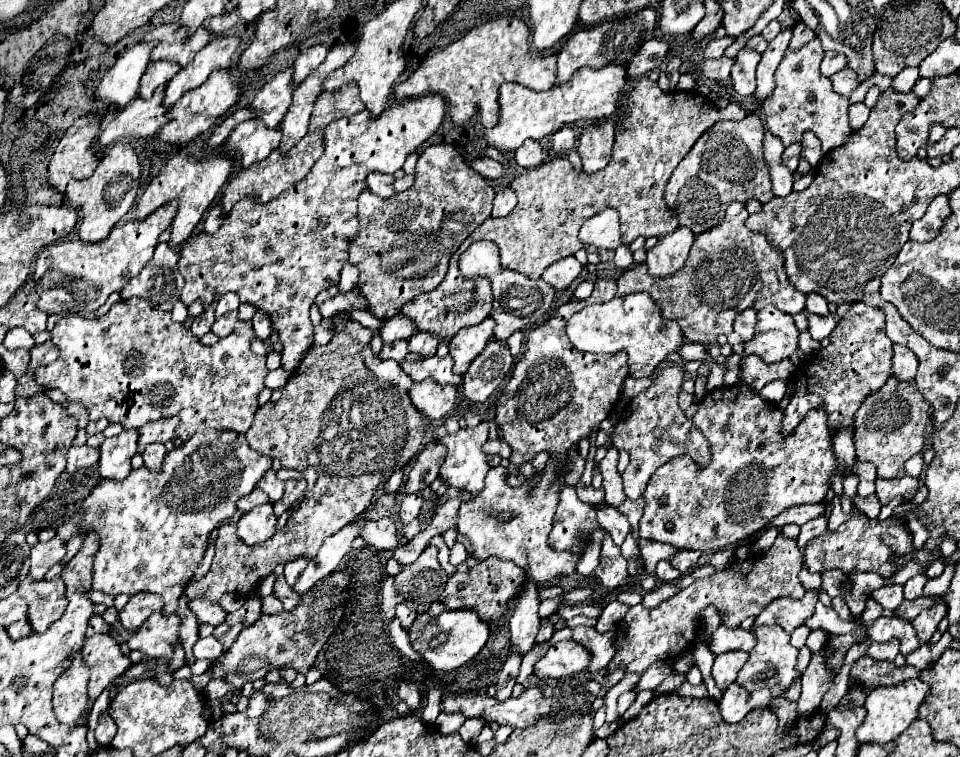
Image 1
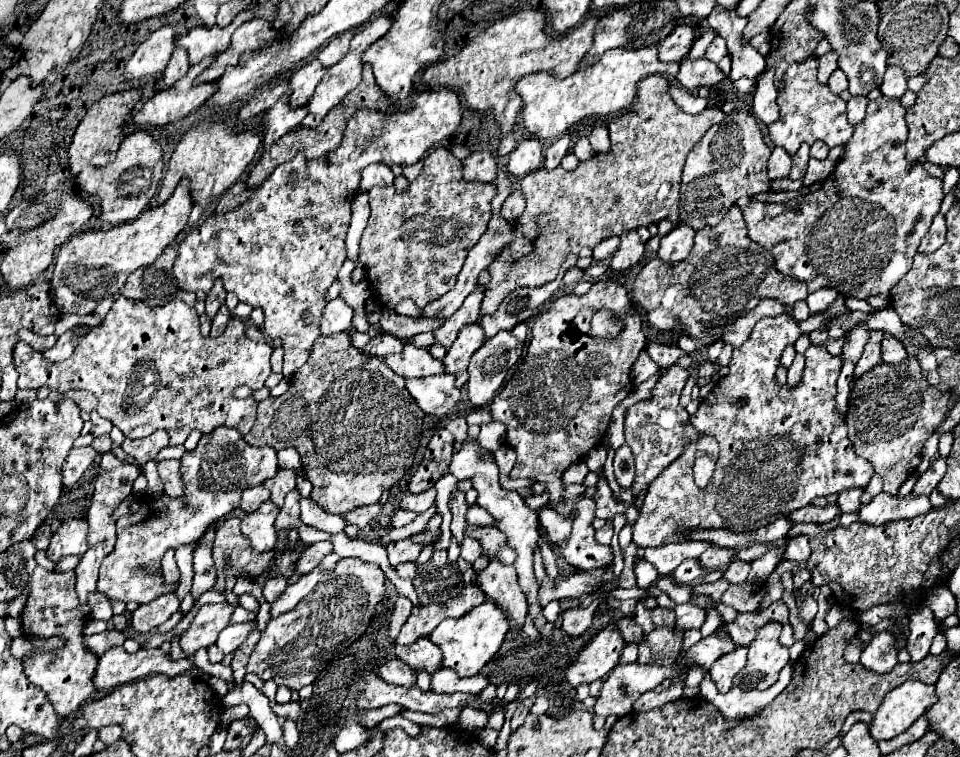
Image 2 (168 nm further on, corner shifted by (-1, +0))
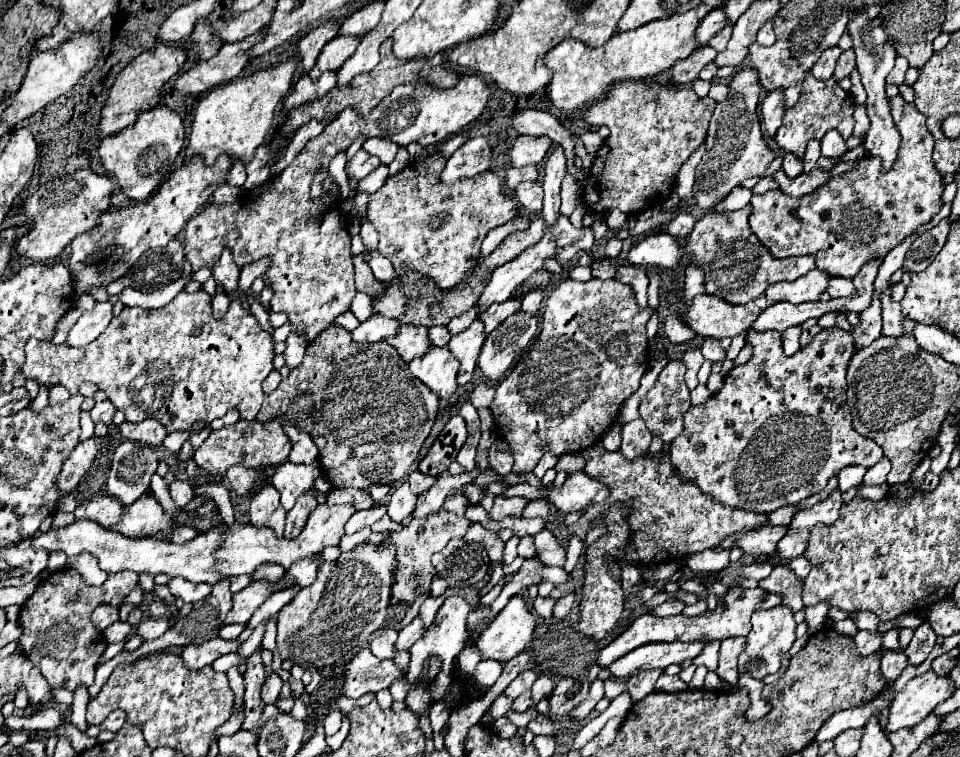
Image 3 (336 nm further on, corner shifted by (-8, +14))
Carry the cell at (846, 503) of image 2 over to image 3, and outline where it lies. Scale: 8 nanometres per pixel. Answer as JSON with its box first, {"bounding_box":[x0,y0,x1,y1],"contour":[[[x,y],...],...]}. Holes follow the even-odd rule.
{"bounding_box":[838,466,866,494],"contour":[[[846,466],[840,476],[838,476],[838,482],[840,482],[840,492],[846,494],[850,488],[856,488],[862,484],[862,478],[866,474],[866,468],[864,466]]]}

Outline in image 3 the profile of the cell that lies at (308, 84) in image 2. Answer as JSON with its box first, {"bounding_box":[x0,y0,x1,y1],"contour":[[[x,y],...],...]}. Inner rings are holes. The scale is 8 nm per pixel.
{"bounding_box":[316,36,360,72],"contour":[[[336,36],[332,38],[332,42],[328,42],[318,60],[316,60],[316,68],[320,68],[320,72],[326,70],[338,70],[338,66],[344,64],[346,58],[352,56],[352,50],[356,50],[360,38],[352,38],[352,36]]]}

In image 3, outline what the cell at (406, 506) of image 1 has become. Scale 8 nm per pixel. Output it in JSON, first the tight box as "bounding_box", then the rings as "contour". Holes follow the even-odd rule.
{"bounding_box":[408,470,436,494],"contour":[[[418,470],[410,472],[410,476],[408,476],[408,484],[410,484],[410,490],[412,490],[414,494],[422,494],[422,492],[428,490],[434,482],[436,482],[434,476],[424,476],[424,474],[420,474]]]}

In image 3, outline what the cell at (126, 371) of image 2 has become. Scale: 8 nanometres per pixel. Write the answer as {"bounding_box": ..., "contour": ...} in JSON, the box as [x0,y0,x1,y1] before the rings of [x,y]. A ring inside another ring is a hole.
{"bounding_box":[22,290,274,432],"contour":[[[204,290],[178,292],[176,298],[154,310],[140,306],[124,306],[120,316],[114,316],[108,328],[84,348],[70,348],[66,344],[52,344],[42,340],[28,340],[25,345],[26,360],[22,372],[40,384],[62,384],[68,390],[78,388],[82,382],[94,382],[112,400],[112,404],[126,414],[128,422],[142,422],[154,418],[166,426],[168,432],[190,430],[194,422],[212,422],[222,418],[228,410],[238,410],[240,418],[254,420],[262,402],[262,380],[274,370],[274,340],[258,324],[258,320],[242,308],[240,300],[232,300],[222,320],[212,318],[210,296]]]}

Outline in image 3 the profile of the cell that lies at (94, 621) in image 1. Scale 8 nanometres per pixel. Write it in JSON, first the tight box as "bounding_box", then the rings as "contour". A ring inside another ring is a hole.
{"bounding_box":[92,604,120,632],"contour":[[[110,604],[98,606],[98,608],[94,610],[94,614],[92,614],[92,622],[94,622],[94,626],[96,626],[100,632],[102,632],[104,628],[108,628],[110,624],[114,624],[118,618],[120,618],[118,608],[114,608],[114,606],[110,606]]]}

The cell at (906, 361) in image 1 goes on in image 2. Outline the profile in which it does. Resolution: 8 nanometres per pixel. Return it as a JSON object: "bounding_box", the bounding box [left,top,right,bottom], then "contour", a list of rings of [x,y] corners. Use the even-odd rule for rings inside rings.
{"bounding_box":[881,334,907,364],"contour":[[[885,334],[883,342],[881,342],[881,360],[887,364],[899,364],[905,358],[907,358],[907,352],[905,352],[903,344],[895,336]]]}

